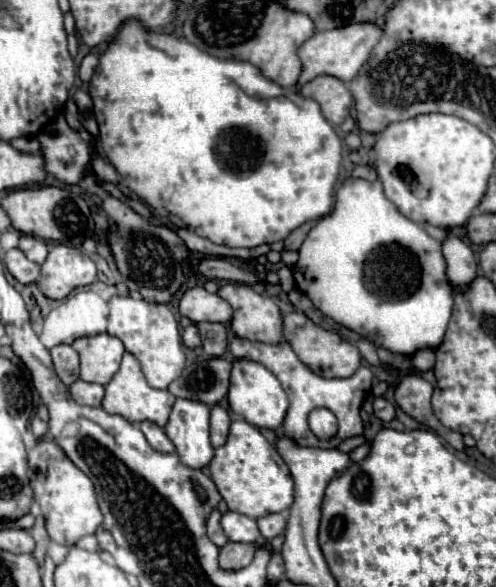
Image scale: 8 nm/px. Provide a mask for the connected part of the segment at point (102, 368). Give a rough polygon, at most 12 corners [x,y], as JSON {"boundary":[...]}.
{"boundary":[[106,332],[78,338],[80,378],[102,386],[124,344]]}

